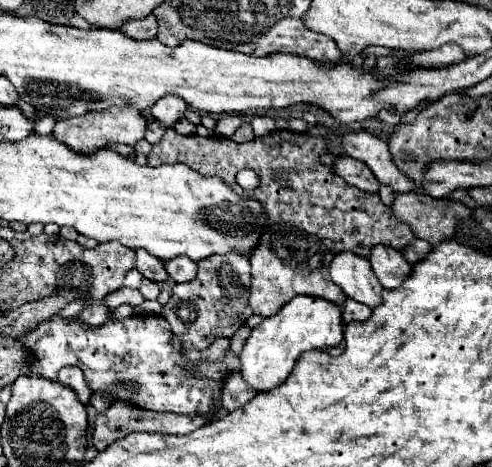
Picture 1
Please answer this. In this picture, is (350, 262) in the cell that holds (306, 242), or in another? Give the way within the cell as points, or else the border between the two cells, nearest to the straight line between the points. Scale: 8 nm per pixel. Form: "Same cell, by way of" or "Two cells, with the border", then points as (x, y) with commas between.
Two cells, with the border (333, 254), (332, 262), (329, 264), (328, 267), (329, 278), (332, 279), (332, 281), (338, 287), (340, 287), (340, 289), (348, 297)

